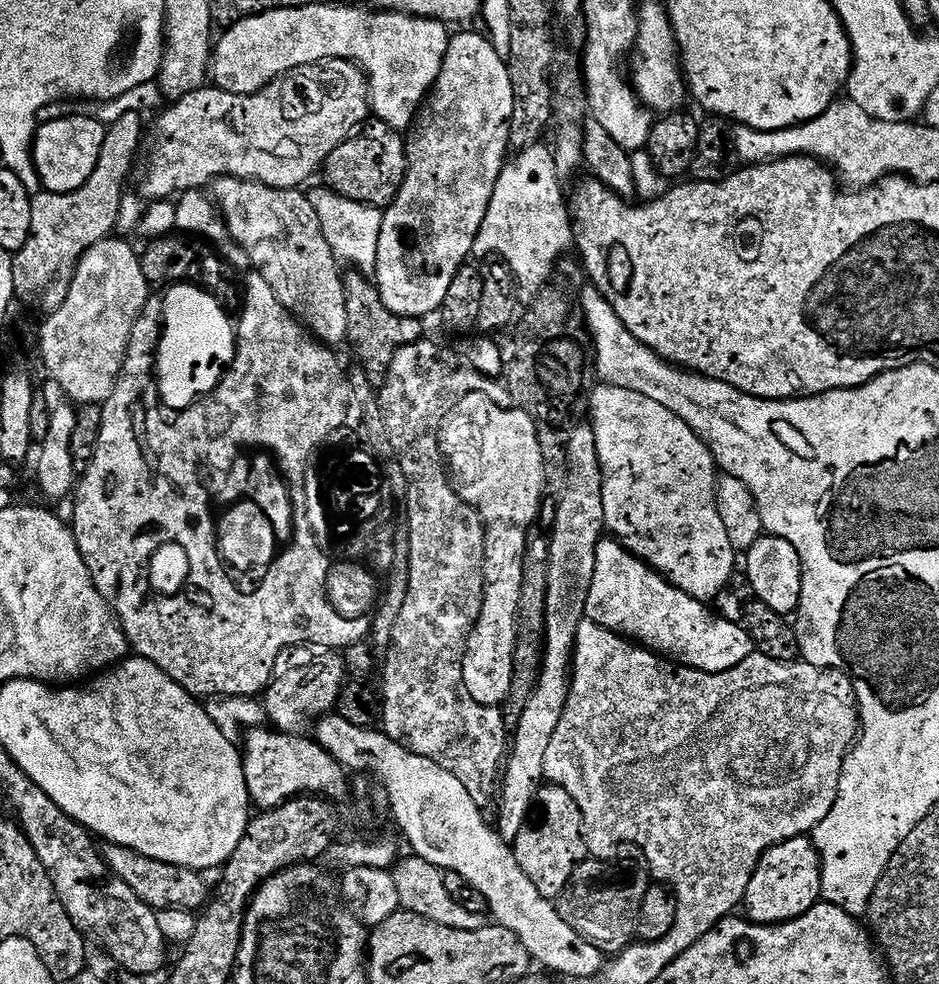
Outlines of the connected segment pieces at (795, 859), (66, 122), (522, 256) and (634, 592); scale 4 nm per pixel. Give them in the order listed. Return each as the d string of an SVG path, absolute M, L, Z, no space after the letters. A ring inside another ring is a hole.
M807 835L795 836L785 844L775 844L760 858L756 872L744 894L747 919L754 924L782 924L803 916L821 899L820 858Z
M60 116L39 125L32 141L31 167L36 168L39 187L46 192L73 192L83 186L98 166L98 154L102 154L105 125L92 116Z
M533 143L523 147L513 161L505 163L501 169L499 177L496 179L495 188L492 191L491 200L488 202L486 216L483 224L476 235L472 256L488 256L492 253L498 255L499 259L505 262L513 279L526 289L530 282L534 280L534 274L538 270L538 264L551 260L557 263L558 258L552 255L554 250L562 250L564 242L571 241L572 226L570 214L564 199L562 200L562 182L557 178L556 164L553 151L548 147L542 146L543 143Z
M604 538L601 539L599 544L597 544L596 561L594 562L594 578L590 582L590 590L588 591L586 602L584 603L584 616L587 617L587 619L592 620L598 626L602 626L606 630L615 632L616 635L625 637L641 646L643 646L645 642L652 642L652 648L653 646L660 646L660 651L662 651L663 648L666 648L666 650L672 650L672 653L668 655L667 659L685 668L697 668L699 672L725 672L734 666L738 666L747 658L747 656L753 655L754 649L752 646L752 640L739 623L731 624L730 621L723 620L720 616L715 616L715 614L708 608L711 607L709 607L705 601L696 600L690 594L683 592L681 588L676 588L673 584L669 584L661 573L649 568L643 560L637 560L627 548L618 543L615 539Z

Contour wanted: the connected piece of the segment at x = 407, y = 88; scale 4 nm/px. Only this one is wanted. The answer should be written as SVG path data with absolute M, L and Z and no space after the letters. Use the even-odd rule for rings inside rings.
M305 2L302 10L296 12L277 12L248 23L235 21L225 31L229 32L215 41L210 61L211 83L224 92L239 96L260 92L271 80L284 75L280 68L268 68L268 56L280 56L280 52L288 56L288 20L300 20L300 52L296 52L296 67L356 60L352 62L366 69L368 98L374 116L392 128L407 129L436 83L450 32L439 20L417 18L399 10L375 11Z

